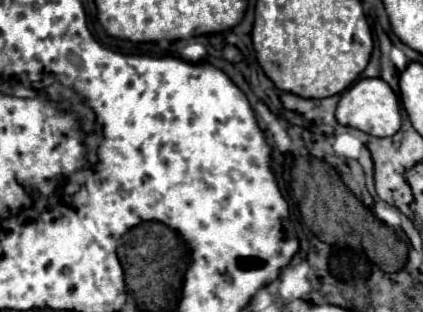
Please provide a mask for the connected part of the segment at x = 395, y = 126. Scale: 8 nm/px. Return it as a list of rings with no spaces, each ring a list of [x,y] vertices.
[[[381,77],[359,79],[347,91],[343,91],[343,95],[337,103],[335,117],[341,125],[355,127],[355,129],[375,135],[375,137],[393,137],[401,127],[401,113],[399,113],[397,95]]]

